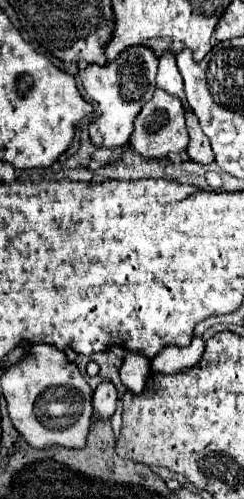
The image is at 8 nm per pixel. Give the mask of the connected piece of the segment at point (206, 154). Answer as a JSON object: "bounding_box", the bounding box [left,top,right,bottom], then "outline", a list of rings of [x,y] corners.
{"bounding_box":[185,109,213,163],"outline":[[[191,109],[185,111],[185,121],[187,121],[187,131],[189,131],[189,159],[199,161],[199,163],[211,163],[213,161],[213,151],[211,151],[211,143],[207,139],[207,135],[201,131],[201,127],[197,125],[197,117],[193,115]]]}

